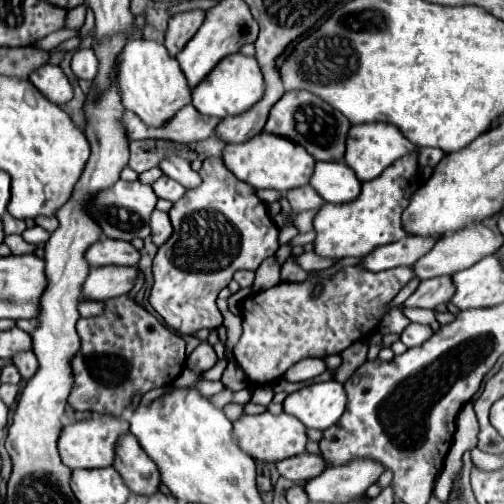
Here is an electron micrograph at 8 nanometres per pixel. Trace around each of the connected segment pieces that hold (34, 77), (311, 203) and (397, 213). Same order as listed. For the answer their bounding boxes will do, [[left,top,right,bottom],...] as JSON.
[[30,64,72,106],[286,184,324,214],[314,158,422,258]]

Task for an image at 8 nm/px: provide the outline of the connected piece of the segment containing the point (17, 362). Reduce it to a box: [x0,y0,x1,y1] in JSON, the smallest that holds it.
[12,352,36,380]

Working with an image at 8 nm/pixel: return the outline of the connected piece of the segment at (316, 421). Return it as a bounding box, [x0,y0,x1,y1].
[284,380,346,430]

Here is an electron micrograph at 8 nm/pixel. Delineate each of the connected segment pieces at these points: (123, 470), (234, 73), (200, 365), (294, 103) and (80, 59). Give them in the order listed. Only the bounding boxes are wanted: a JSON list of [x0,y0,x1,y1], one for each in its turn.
[[112,434,160,494],[192,52,264,118],[186,342,216,372],[266,90,350,162],[72,48,98,82]]

